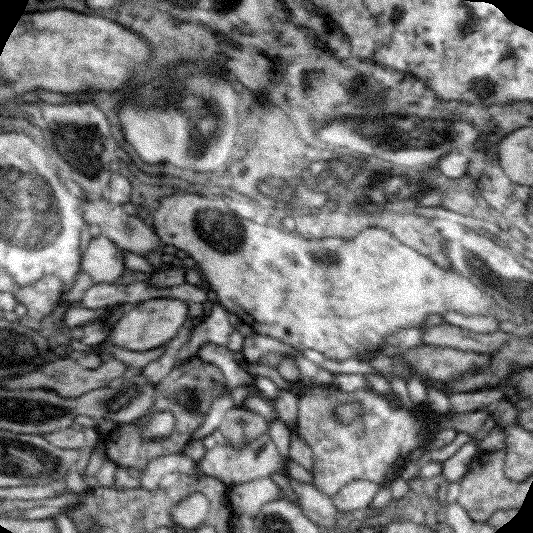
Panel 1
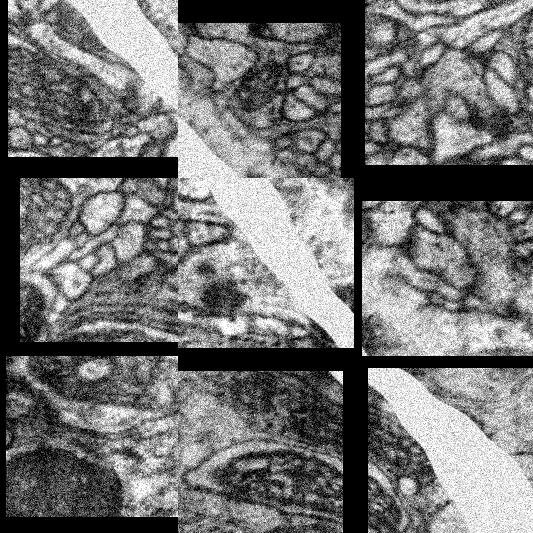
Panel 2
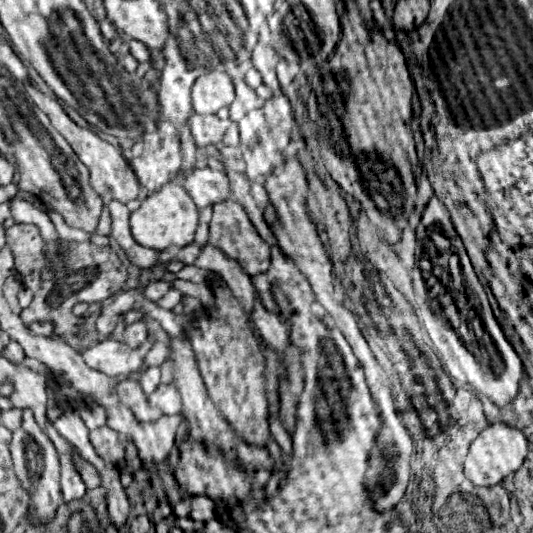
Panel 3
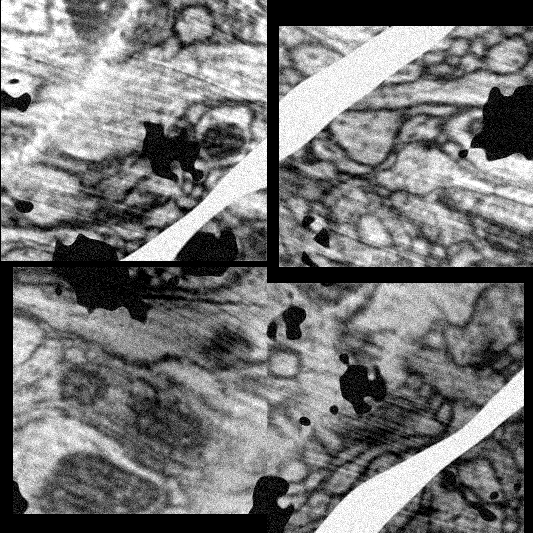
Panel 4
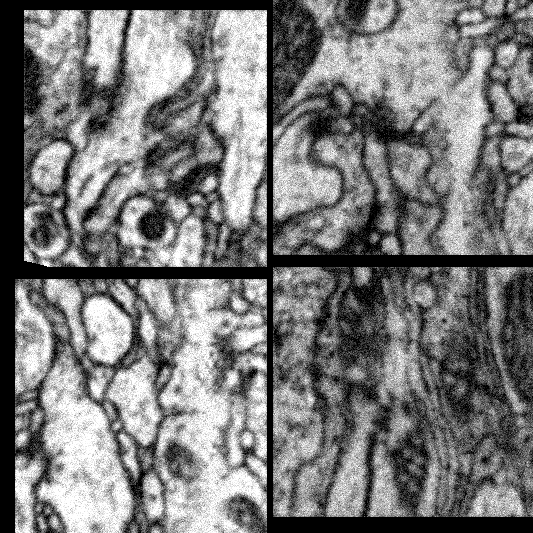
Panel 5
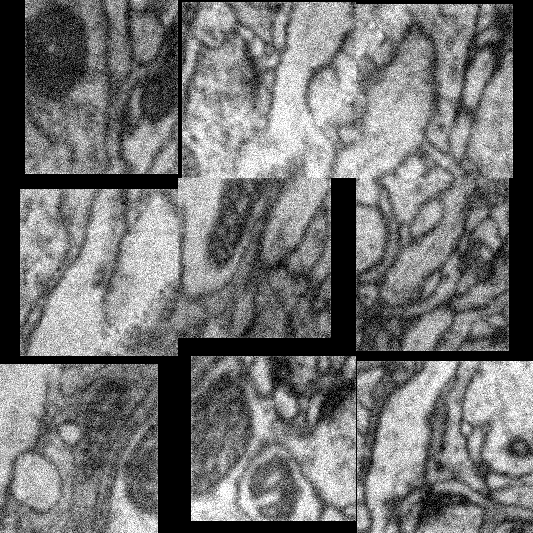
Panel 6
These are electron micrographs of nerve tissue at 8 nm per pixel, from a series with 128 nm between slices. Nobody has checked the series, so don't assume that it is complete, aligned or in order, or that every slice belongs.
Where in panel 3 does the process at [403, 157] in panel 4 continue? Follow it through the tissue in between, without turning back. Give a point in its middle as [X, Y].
[108, 172]

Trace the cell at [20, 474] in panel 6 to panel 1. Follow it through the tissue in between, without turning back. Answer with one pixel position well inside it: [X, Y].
[527, 155]

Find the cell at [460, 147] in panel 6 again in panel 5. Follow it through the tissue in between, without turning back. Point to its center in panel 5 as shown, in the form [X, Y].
[152, 489]

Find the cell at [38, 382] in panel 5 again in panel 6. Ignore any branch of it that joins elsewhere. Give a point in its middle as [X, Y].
[318, 163]

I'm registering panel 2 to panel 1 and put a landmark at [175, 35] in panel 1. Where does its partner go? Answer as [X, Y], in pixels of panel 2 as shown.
[74, 434]

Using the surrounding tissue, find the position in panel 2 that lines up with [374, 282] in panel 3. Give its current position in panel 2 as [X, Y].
[268, 399]

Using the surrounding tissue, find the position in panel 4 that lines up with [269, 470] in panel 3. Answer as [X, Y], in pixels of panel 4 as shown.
[333, 338]

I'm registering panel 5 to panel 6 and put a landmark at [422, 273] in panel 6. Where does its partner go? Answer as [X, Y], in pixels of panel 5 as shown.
[174, 315]

